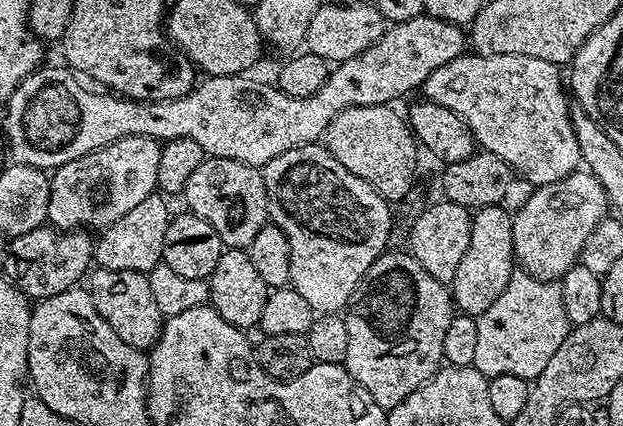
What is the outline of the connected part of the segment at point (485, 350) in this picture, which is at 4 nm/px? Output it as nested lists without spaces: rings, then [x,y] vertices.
[[[523,269],[513,271],[506,289],[498,301],[476,319],[478,338],[472,366],[489,377],[502,373],[514,373],[529,381],[538,377],[550,357],[554,357],[558,345],[566,341],[570,324],[566,309],[562,306],[562,289],[559,282],[539,279]]]

